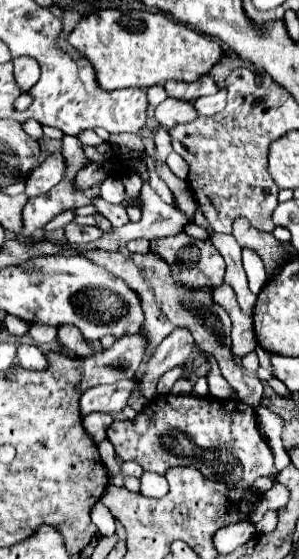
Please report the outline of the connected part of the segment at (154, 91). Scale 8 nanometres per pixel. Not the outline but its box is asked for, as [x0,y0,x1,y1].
[147,85,169,107]

